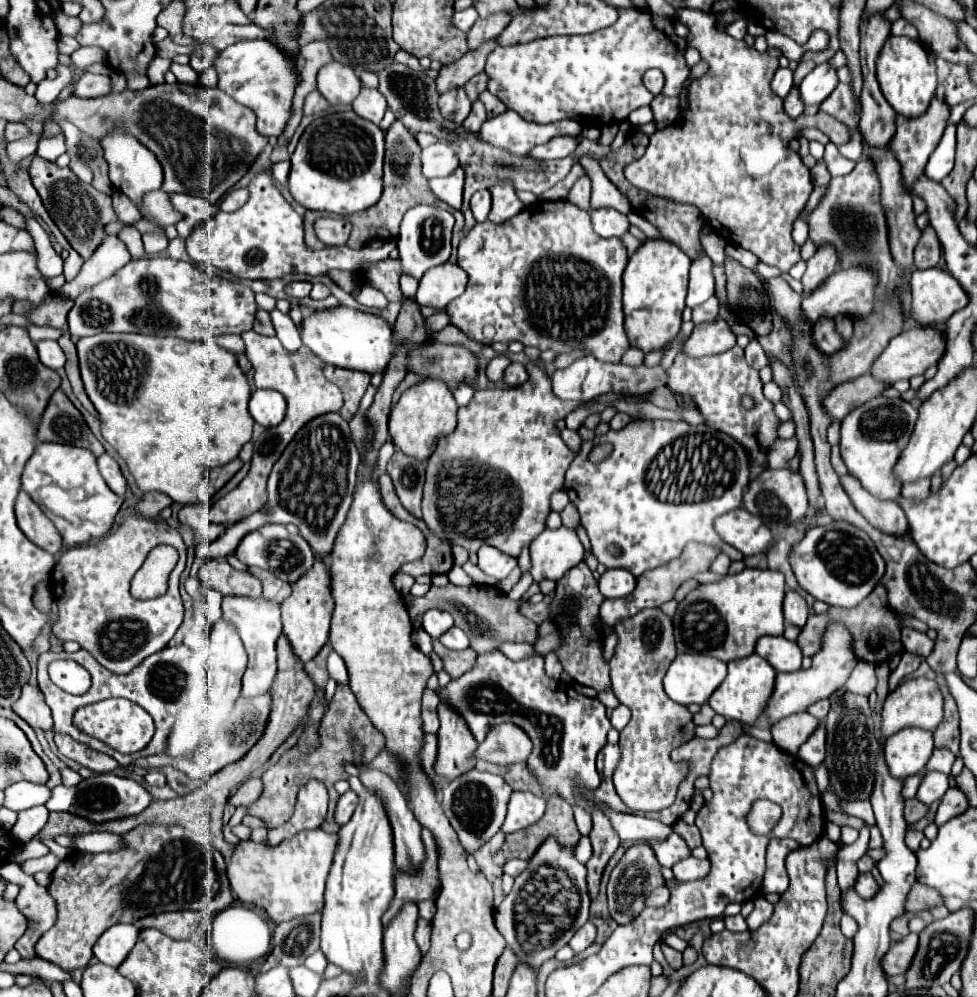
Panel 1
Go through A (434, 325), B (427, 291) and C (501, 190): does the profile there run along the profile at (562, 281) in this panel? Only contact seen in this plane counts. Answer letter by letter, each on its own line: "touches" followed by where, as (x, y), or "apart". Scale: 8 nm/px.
A: touches (448, 315)
B: touches (465, 286)
C: touches (508, 219)

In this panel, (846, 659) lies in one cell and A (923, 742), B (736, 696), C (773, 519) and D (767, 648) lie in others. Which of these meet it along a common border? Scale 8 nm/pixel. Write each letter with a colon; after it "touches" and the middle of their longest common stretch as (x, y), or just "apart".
A: apart
B: touches (770, 695)
C: apart
D: touches (788, 671)

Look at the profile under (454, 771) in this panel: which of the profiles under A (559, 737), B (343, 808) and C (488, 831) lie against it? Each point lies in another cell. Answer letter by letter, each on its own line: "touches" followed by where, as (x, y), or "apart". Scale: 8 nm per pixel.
A: touches (462, 718)
B: apart
C: touches (462, 774)

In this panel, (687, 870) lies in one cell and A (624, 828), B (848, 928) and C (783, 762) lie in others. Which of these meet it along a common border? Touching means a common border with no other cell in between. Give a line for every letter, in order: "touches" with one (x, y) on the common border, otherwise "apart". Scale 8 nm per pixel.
A: apart
B: apart
C: touches (698, 879)

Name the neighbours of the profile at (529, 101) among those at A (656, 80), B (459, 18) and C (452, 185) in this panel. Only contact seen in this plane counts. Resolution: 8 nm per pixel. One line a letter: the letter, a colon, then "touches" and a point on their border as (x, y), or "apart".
A: touches (646, 86)
B: apart
C: apart

